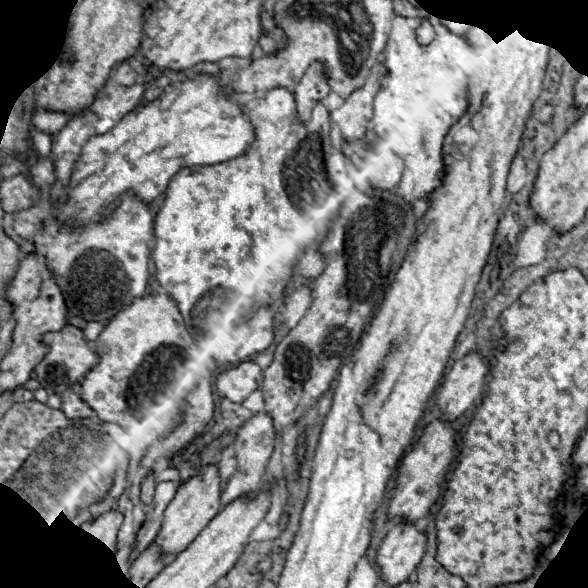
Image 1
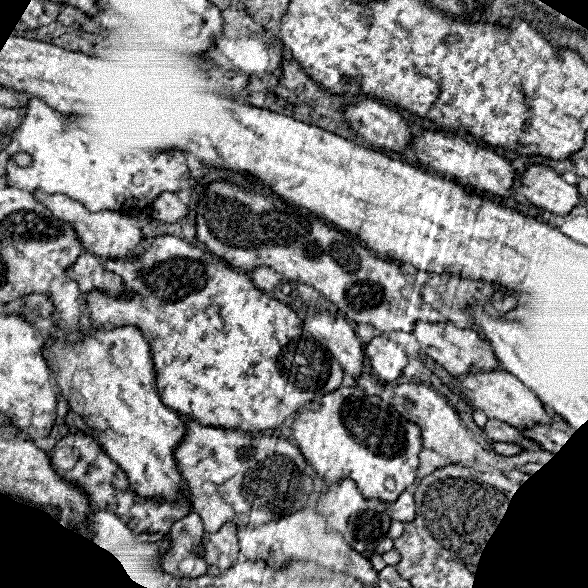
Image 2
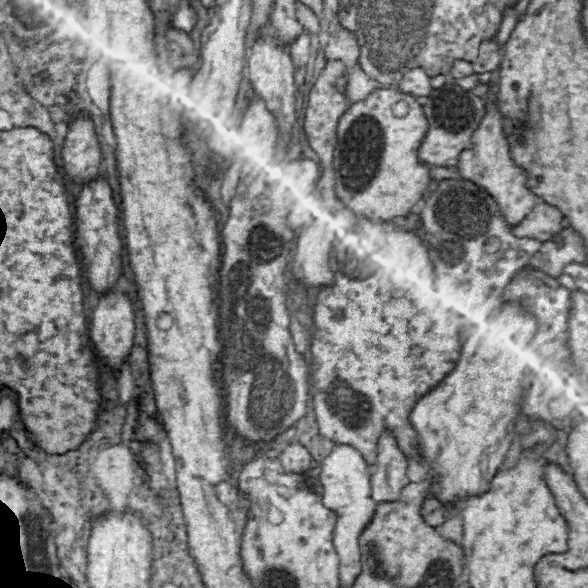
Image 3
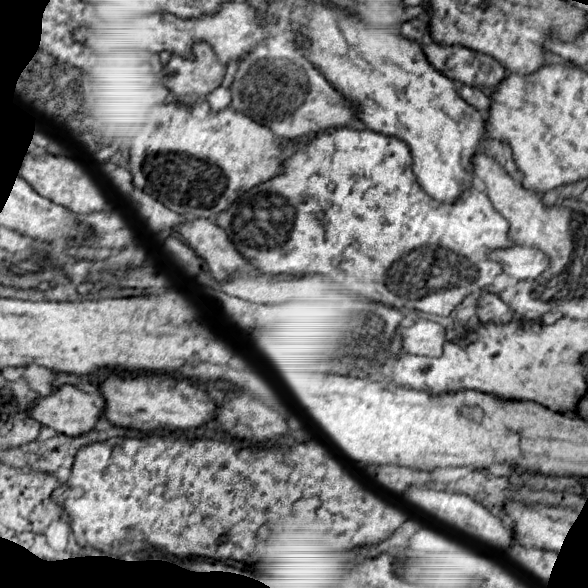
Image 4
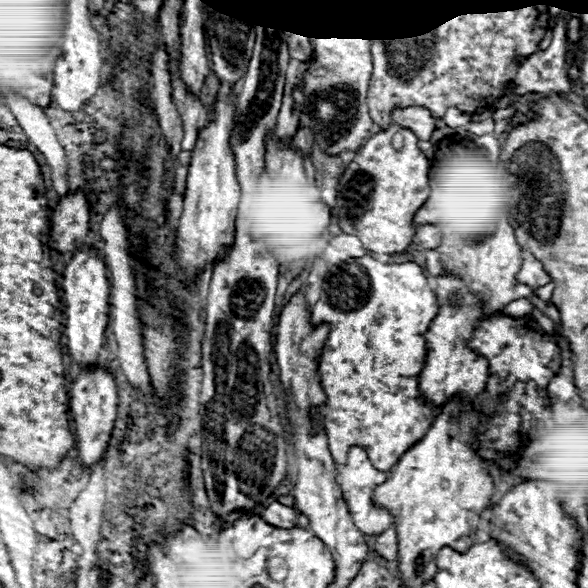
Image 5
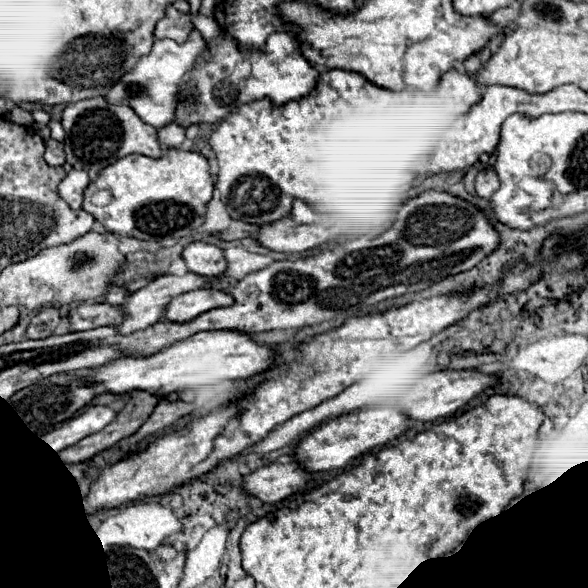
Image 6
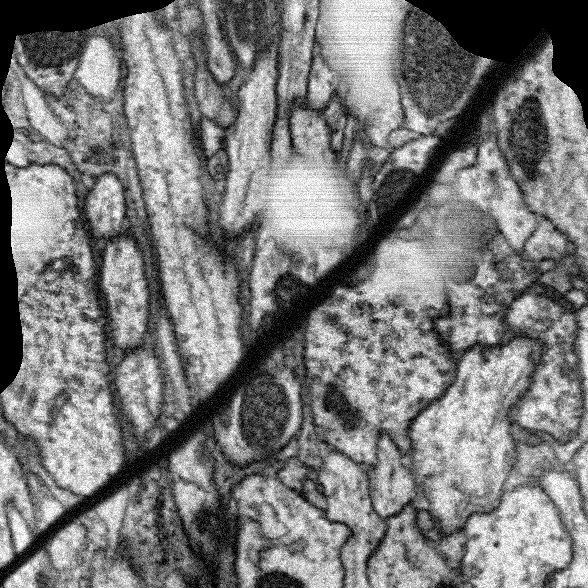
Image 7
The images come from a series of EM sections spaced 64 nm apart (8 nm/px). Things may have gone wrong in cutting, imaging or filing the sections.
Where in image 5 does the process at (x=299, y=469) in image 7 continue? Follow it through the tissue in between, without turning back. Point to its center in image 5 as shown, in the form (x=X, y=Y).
(x=279, y=516)

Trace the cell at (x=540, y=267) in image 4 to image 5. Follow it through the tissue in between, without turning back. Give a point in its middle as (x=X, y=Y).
(x=358, y=478)

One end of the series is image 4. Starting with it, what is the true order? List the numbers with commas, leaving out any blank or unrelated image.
4, 1, 2, 3, 7, 6, 5

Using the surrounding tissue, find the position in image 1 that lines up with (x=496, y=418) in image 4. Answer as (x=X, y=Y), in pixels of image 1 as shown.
(x=475, y=120)

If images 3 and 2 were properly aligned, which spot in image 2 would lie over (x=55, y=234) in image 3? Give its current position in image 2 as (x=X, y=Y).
(x=475, y=117)

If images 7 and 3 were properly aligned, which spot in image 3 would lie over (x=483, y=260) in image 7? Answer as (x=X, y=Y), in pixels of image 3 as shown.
(x=476, y=243)

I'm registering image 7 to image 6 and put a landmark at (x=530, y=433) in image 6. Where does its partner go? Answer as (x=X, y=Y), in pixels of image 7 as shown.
(x=71, y=477)

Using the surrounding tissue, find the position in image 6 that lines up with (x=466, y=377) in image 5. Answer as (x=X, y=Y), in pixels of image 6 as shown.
(x=294, y=52)

